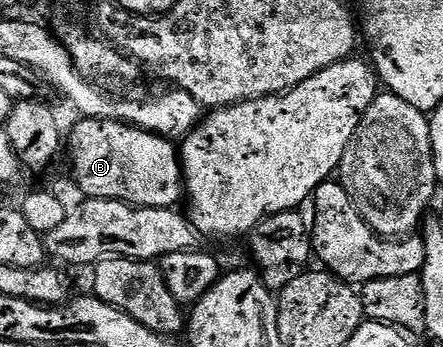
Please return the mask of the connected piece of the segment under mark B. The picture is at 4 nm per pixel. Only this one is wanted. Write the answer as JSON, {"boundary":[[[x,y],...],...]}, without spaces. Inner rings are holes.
{"boundary":[[[85,117],[79,120],[76,120],[76,125],[72,127],[71,133],[69,129],[69,136],[66,138],[65,141],[65,149],[71,152],[71,173],[75,176],[75,185],[77,188],[83,192],[82,196],[84,198],[96,201],[97,199],[105,199],[106,201],[120,201],[121,203],[125,203],[126,205],[135,205],[139,209],[144,209],[145,207],[153,207],[154,209],[173,209],[176,208],[184,200],[185,197],[185,186],[183,183],[183,167],[181,164],[181,153],[180,150],[177,148],[176,142],[174,140],[168,139],[166,137],[161,136],[159,133],[150,133],[148,129],[139,129],[136,125],[127,125],[124,121],[110,121],[109,119],[101,119],[100,117]]]}

